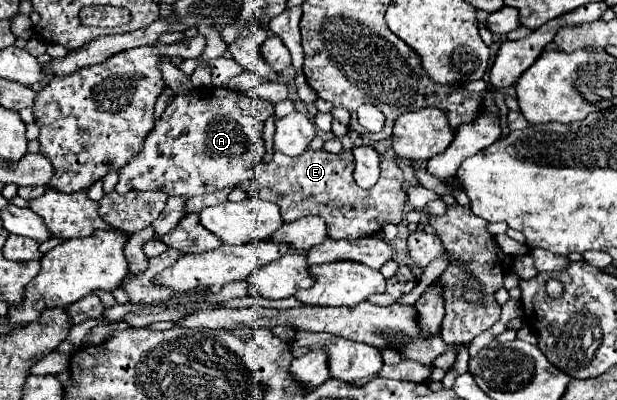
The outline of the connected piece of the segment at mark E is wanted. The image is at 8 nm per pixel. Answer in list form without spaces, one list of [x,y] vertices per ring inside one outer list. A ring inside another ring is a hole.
[[[307,149],[299,157],[287,157],[283,153],[273,153],[269,163],[263,163],[263,171],[255,171],[253,185],[255,193],[267,201],[281,207],[283,221],[295,221],[305,215],[319,215],[327,223],[327,235],[331,239],[359,239],[381,233],[387,223],[403,221],[403,203],[407,195],[403,193],[403,171],[393,159],[381,161],[381,177],[375,187],[359,189],[353,179],[355,161],[349,151],[339,155],[327,153],[323,149]],[[405,199],[405,201],[403,201]]]

